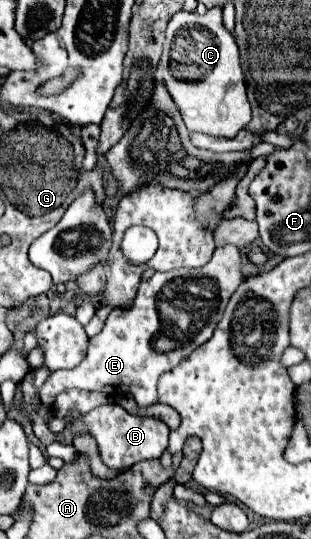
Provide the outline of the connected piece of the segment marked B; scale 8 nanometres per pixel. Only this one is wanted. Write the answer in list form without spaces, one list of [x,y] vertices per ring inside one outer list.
[[[111,404],[103,408],[95,408],[79,418],[67,416],[67,426],[55,434],[55,440],[59,444],[73,444],[77,436],[89,434],[97,442],[97,450],[105,466],[111,470],[127,470],[137,462],[151,460],[151,458],[161,458],[163,450],[167,448],[169,442],[169,426],[153,416],[133,416],[125,408]]]

